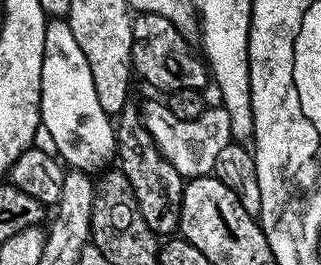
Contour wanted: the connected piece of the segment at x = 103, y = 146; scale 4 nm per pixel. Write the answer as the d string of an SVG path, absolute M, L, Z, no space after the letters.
M52 20L44 27L40 124L43 133L48 133L52 141L51 149L65 167L96 176L113 165L116 156L116 127L102 104L98 104L94 76L90 73L90 60L86 60L66 20Z

